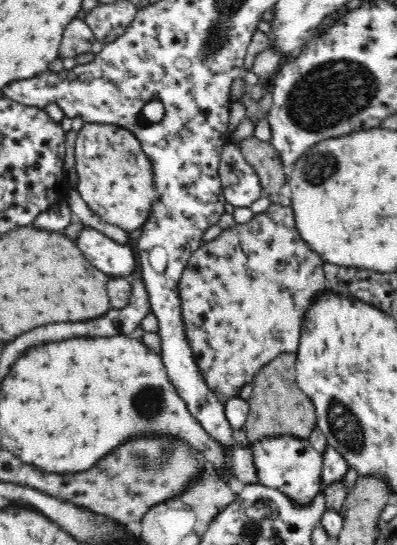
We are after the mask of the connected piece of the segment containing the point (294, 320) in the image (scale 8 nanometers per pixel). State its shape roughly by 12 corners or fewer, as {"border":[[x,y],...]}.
{"border":[[291,206],[222,229],[179,294],[209,389],[297,353],[324,258]]}

